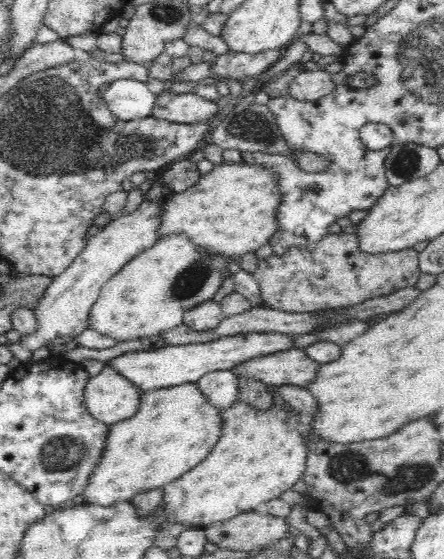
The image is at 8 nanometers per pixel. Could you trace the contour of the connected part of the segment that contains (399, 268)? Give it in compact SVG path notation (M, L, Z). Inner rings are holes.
M356 233L326 236L303 247L293 247L281 257L268 256L258 261L254 271L266 306L287 313L315 313L318 311L347 309L375 297L391 295L401 288L417 283L419 252L413 247L389 253L363 253L359 251Z

